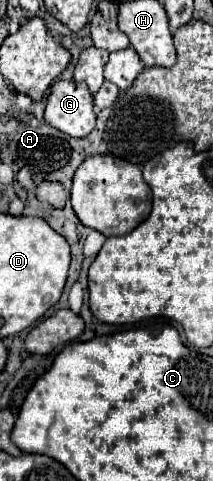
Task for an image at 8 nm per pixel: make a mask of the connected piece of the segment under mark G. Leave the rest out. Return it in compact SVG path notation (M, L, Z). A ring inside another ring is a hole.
M57 80L47 98L45 120L67 136L87 136L97 120L89 88L75 80Z

